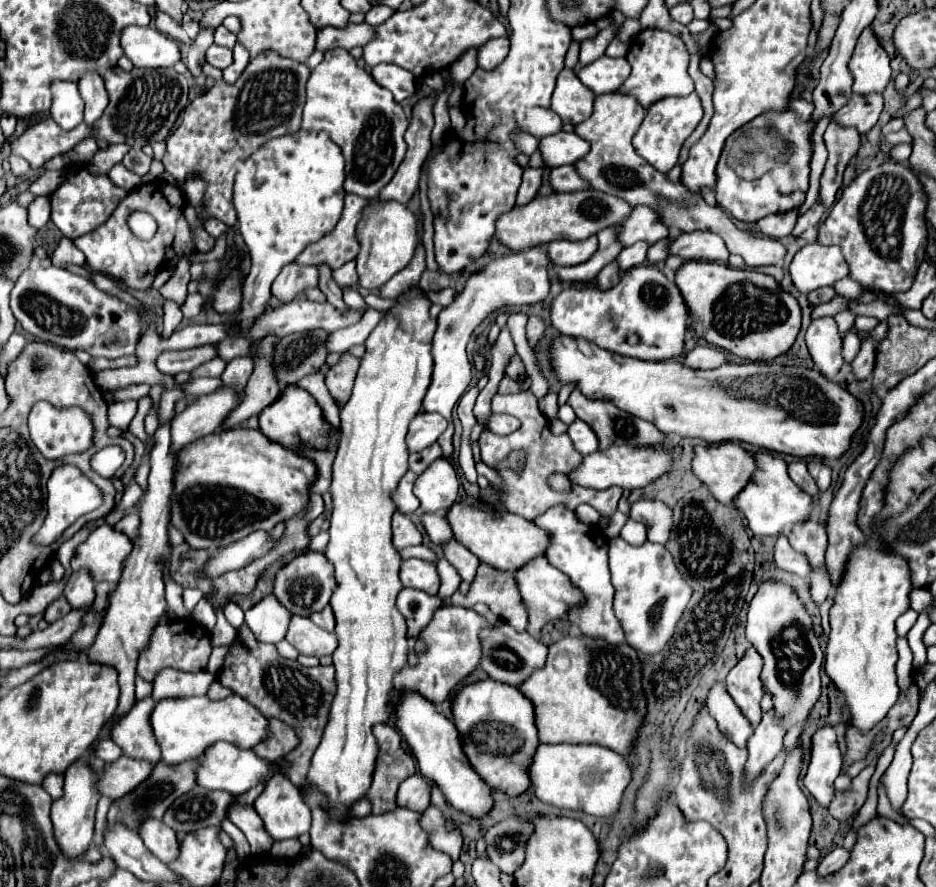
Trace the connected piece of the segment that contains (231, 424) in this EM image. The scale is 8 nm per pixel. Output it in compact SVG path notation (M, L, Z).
M275 336L263 338L259 344L259 356L255 360L255 370L249 378L249 384L245 386L245 392L239 400L239 404L229 412L225 422L221 424L223 428L237 428L241 422L245 422L251 416L257 416L263 408L273 404L279 396L279 386L273 376L271 368L271 354L273 354L273 344L277 342Z

